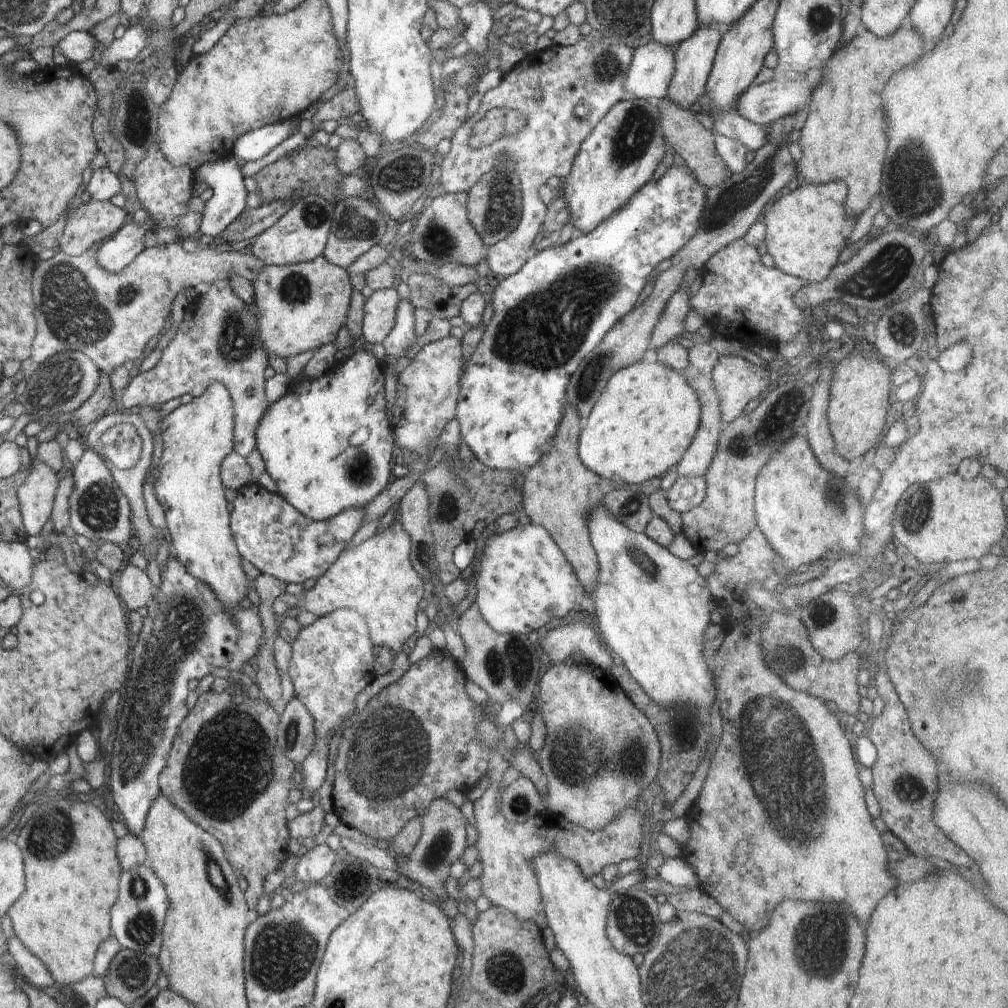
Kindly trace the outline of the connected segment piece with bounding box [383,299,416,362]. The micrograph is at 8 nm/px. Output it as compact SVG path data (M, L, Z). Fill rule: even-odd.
M400 299L400 304L396 308L396 324L383 342L387 354L396 358L397 362L400 358L406 357L408 348L412 346L413 340L416 339L414 310L411 302Z

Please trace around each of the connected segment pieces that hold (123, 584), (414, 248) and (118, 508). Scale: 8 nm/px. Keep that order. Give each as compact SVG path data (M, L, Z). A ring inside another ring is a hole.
M126 563L113 579L120 592L120 600L128 610L138 610L153 598L154 587L145 571L132 563Z
M467 192L445 193L432 199L418 216L407 241L410 259L426 267L439 267L440 263L456 263L475 267L484 257L485 247L467 217Z
M86 447L71 476L73 488L69 496L69 516L74 533L86 536L89 541L116 542L126 548L132 531L129 502L108 472L98 450Z

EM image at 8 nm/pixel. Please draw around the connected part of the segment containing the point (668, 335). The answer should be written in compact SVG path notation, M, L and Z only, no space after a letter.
M688 287L680 288L680 290L676 291L669 298L667 305L664 307L660 322L652 330L650 349L658 350L666 342L673 341L677 336L685 333L684 320L686 320L686 314L691 309L690 299L691 297L688 296Z

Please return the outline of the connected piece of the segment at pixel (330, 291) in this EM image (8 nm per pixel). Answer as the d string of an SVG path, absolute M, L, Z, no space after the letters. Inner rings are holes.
M323 255L308 262L288 266L264 265L253 285L254 310L258 313L258 338L270 358L290 358L296 354L332 344L336 340L338 330L345 326L353 289L350 277L347 269L332 264Z

